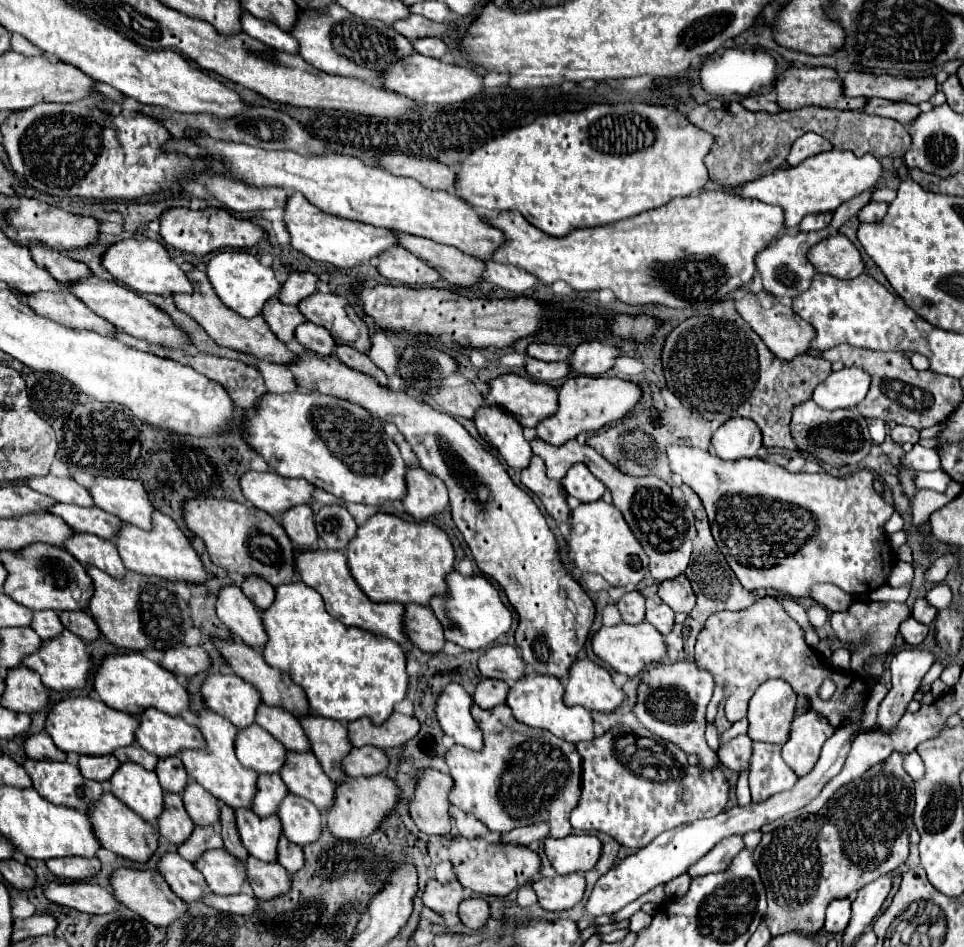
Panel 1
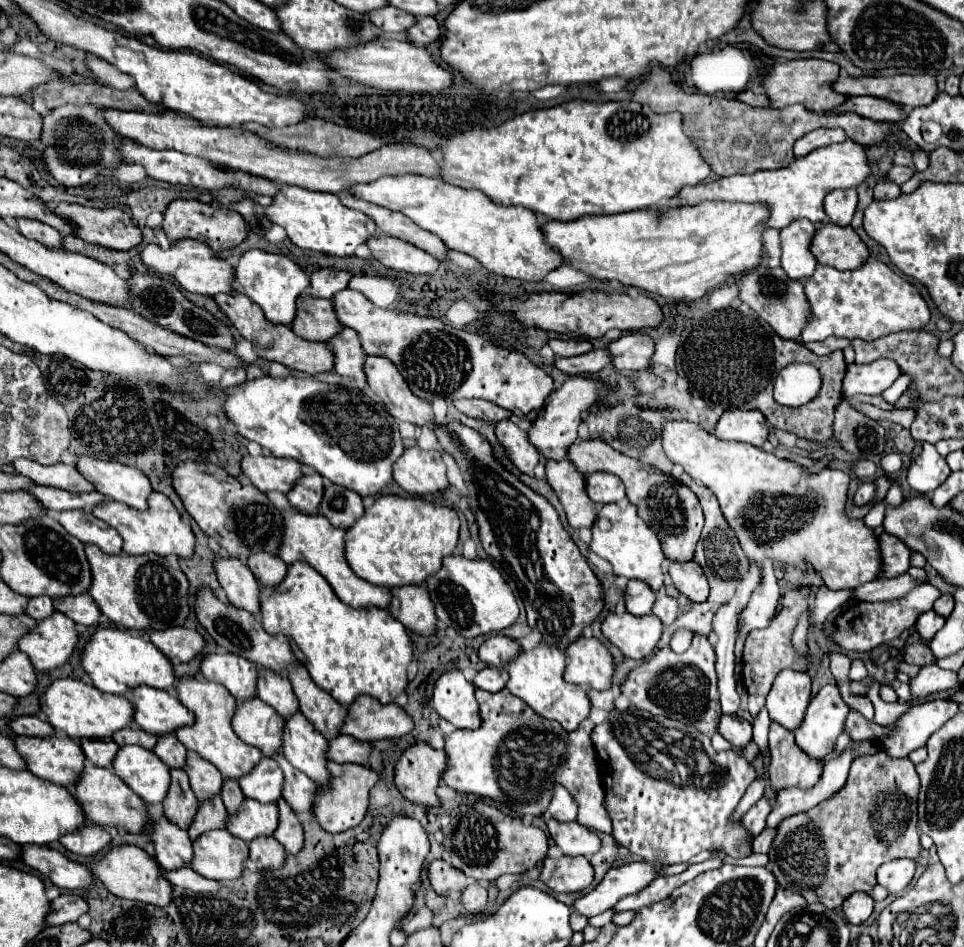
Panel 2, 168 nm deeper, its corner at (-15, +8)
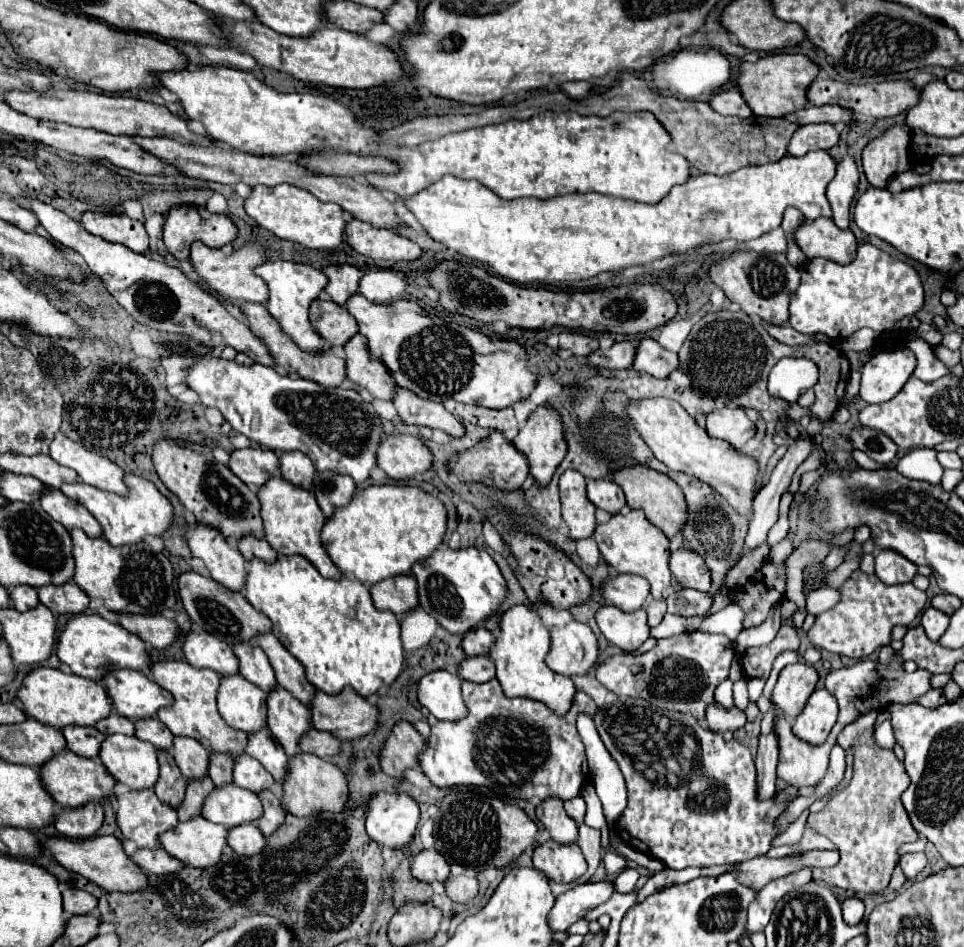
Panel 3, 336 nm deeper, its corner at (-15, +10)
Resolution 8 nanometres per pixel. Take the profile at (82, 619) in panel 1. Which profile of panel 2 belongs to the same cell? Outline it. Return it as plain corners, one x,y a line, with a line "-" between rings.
89,593
75,595
75,597
57,597
53,601
55,601
55,609
65,613
75,623
85,625
85,627
97,627
99,625
101,611

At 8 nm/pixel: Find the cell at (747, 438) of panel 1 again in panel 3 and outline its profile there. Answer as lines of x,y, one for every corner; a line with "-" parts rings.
725,407
711,411
707,415
705,429
711,437
727,441
735,449
741,449
755,435
755,425
747,419
745,409
741,407

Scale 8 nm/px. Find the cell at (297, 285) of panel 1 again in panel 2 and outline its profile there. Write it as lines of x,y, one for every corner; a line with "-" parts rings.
317,269
311,275
311,285
309,285
309,295
315,297
327,297
331,299
337,291
347,287
351,273
347,271
339,271
339,269

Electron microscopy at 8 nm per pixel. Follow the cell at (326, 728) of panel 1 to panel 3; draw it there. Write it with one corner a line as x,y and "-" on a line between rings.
259,633
259,637
255,641
259,647
263,647
265,655
269,657
277,683
283,689
291,691
301,703
309,705
317,689
311,683
307,683
303,665
299,665
299,661
295,661
295,657
291,657
291,653
281,645
281,641
273,633
265,633
265,635

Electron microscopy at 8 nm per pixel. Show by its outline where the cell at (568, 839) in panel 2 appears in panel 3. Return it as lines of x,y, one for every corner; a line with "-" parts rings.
551,797
537,805
537,819
549,829
551,839
559,843
573,843
577,839
577,823
571,821
571,817
567,817
563,801
559,801
557,797

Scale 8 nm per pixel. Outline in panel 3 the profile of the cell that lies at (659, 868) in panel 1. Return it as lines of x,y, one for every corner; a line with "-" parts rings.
585,883
575,885
573,889
561,893
555,899
555,905
551,909
551,929
565,931
569,925
579,921
587,911
595,909
603,901
607,901
613,895
613,883

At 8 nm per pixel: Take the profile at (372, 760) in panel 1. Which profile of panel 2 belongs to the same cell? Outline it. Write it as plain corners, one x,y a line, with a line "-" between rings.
339,735
337,739
329,741
327,757
337,763
365,765
371,751
373,751
373,745
369,741
359,741
359,739
353,739
351,735

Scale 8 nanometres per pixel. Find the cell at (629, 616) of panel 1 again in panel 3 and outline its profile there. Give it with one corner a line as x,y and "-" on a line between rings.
617,575
601,581
601,597
623,611
637,611
649,599
649,585
639,575

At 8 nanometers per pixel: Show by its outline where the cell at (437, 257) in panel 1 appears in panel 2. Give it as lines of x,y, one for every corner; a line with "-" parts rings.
341,191
339,197
341,197
343,205
347,205
351,209
357,209
357,211
363,211
371,219
375,219
377,227
385,235
409,241
409,243
413,243
415,247
427,251
429,255
433,255
439,261
449,259
449,247
439,237
431,235
429,231
423,231
417,223
413,223
411,219
407,219
403,213
391,211
391,209
385,209
385,207
379,207
379,205
361,201
361,199
355,199
349,191

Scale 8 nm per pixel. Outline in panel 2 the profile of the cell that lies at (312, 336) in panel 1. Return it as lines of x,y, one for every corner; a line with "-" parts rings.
343,327
345,331
339,331
339,335
331,337
327,345
331,347
335,355
335,371
345,377
353,377
359,387
365,385
365,373
363,373
363,363
365,363
365,351
359,343
359,337
355,331

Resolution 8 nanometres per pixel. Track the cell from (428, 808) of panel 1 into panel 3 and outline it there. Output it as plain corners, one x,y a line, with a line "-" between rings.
399,721
379,753
379,765
387,775
401,779
405,769
417,767
417,757
423,749
425,739
415,731
415,727
407,721

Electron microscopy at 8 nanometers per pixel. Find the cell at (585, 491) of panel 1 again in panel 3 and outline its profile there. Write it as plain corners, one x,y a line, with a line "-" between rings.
589,479
587,495
595,507
605,509
609,515
619,513
625,507
623,489
609,479

